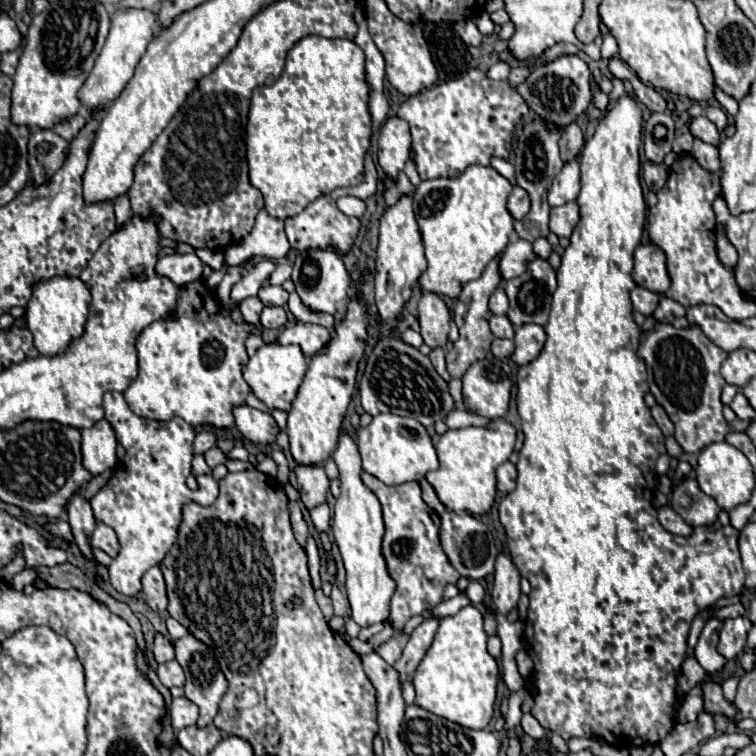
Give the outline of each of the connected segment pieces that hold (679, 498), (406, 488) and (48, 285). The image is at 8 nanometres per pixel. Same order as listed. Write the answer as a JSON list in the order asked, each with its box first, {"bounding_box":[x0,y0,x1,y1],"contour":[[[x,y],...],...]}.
[{"bounding_box":[670,479,720,527],"contour":[[[682,479],[674,487],[670,505],[690,527],[712,525],[720,513],[716,501],[700,491],[696,479]]]},{"bounding_box":[362,473,460,629],"contour":[[[362,473],[362,483],[378,497],[382,505],[386,523],[382,553],[388,563],[388,571],[396,581],[396,595],[392,597],[392,627],[402,629],[410,617],[438,605],[442,601],[444,587],[448,583],[456,583],[460,573],[450,565],[446,553],[440,547],[438,519],[434,519],[432,509],[422,501],[420,485],[416,481],[388,487],[374,475]]]},{"bounding_box":[26,275,90,355],"contour":[[[56,275],[48,281],[38,281],[32,287],[32,297],[26,305],[26,327],[34,335],[34,345],[42,355],[58,355],[68,347],[68,339],[84,331],[84,319],[88,315],[90,291],[78,277]]]}]

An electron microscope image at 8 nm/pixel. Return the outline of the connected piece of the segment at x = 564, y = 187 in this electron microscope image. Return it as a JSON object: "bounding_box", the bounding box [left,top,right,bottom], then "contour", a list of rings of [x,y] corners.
{"bounding_box":[548,157,580,207],"contour":[[[576,157],[576,159],[570,159],[562,167],[560,175],[556,175],[556,179],[552,181],[552,187],[548,191],[550,207],[574,201],[578,197],[578,193],[580,193],[580,188],[580,161]]]}

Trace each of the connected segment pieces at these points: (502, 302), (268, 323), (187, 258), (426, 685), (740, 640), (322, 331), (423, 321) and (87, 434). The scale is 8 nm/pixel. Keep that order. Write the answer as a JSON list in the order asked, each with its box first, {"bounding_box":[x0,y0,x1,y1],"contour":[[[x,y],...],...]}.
[{"bounding_box":[490,285,508,315],"contour":[[[500,285],[492,297],[490,297],[490,311],[496,313],[496,315],[504,315],[508,311],[508,297],[506,297],[506,291],[504,291],[504,285]]]},{"bounding_box":[260,307,288,329],"contour":[[[264,307],[260,315],[260,325],[268,329],[282,329],[288,323],[288,315],[284,307]]]},{"bounding_box":[156,253,204,287],"contour":[[[196,253],[166,255],[156,265],[156,273],[172,279],[178,287],[190,283],[192,279],[200,279],[202,271],[204,271],[204,263],[198,259]]]},{"bounding_box":[414,605,498,729],"contour":[[[468,605],[452,617],[442,617],[434,643],[414,673],[416,703],[426,711],[458,723],[468,729],[486,729],[496,703],[498,663],[486,649],[488,635],[484,631],[484,617]]]},{"bounding_box":[718,617,752,659],"contour":[[[736,617],[736,619],[726,619],[722,629],[720,629],[720,641],[718,641],[718,651],[726,659],[734,659],[738,653],[744,651],[744,639],[746,633],[750,631],[752,623],[748,617]]]},{"bounding_box":[278,321,330,357],"contour":[[[296,321],[294,325],[288,325],[280,331],[278,343],[282,343],[282,345],[298,343],[302,353],[312,357],[316,351],[320,351],[328,343],[328,339],[330,339],[330,331],[326,327]]]},{"bounding_box":[418,291,450,347],"contour":[[[424,291],[418,301],[418,321],[424,343],[434,347],[444,347],[448,341],[448,321],[450,311],[440,295]]]},{"bounding_box":[82,421,116,475],"contour":[[[108,421],[96,423],[96,427],[84,429],[82,433],[82,465],[92,475],[102,475],[108,469],[114,469],[116,459],[116,435]]]}]

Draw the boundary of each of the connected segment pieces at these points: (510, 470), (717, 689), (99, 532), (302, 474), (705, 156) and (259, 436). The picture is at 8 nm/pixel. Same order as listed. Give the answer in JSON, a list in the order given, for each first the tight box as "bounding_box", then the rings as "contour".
[{"bounding_box":[496,461,516,493],"contour":[[[510,461],[502,463],[496,469],[496,479],[498,479],[498,485],[496,485],[498,491],[500,493],[510,493],[514,489],[514,485],[516,485],[516,467]]]},{"bounding_box":[704,679,734,719],"contour":[[[706,679],[704,683],[704,709],[708,713],[722,713],[728,719],[734,717],[734,705],[730,705],[724,695],[722,695],[722,687],[710,679]]]},{"bounding_box":[90,521,120,557],"contour":[[[96,521],[96,527],[94,527],[92,535],[90,535],[90,545],[102,549],[102,551],[108,553],[110,557],[116,557],[116,553],[118,553],[118,549],[120,549],[120,547],[118,547],[116,533],[112,531],[112,527],[108,527],[108,525],[100,523],[100,521]]]},{"bounding_box":[294,465,328,509],"contour":[[[294,465],[296,481],[300,485],[300,497],[306,509],[312,509],[326,501],[328,493],[328,477],[322,465]]]},{"bounding_box":[692,139,720,173],"contour":[[[694,139],[694,147],[692,147],[692,155],[694,159],[700,163],[702,169],[710,171],[710,173],[716,173],[720,169],[720,161],[718,161],[718,155],[716,155],[716,147],[714,145],[708,145],[700,139]]]},{"bounding_box":[234,405,278,445],"contour":[[[240,405],[234,407],[234,421],[236,421],[236,429],[252,443],[256,445],[266,445],[266,443],[274,443],[276,433],[278,433],[278,425],[272,419],[270,413],[262,413],[258,409],[252,409],[248,405]]]}]

